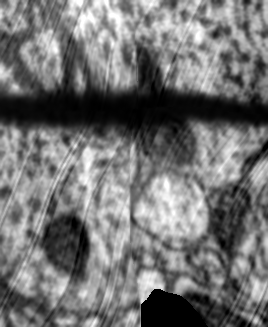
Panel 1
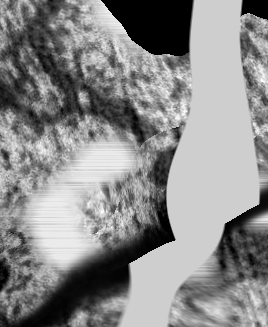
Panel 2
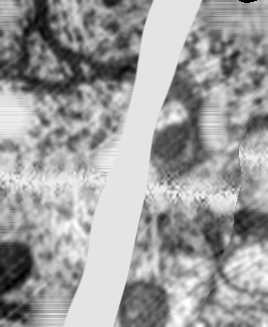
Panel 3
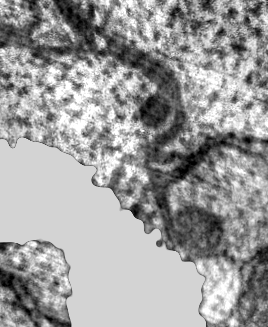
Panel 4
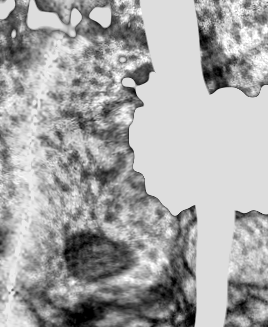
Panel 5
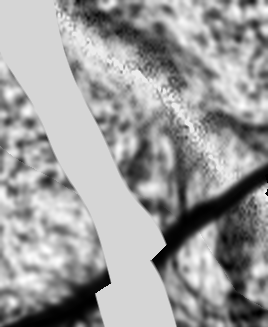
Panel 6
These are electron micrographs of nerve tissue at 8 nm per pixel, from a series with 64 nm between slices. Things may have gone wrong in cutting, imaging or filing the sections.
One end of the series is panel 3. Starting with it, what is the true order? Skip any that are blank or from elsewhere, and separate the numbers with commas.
3, 5, 6, 4, 2, 1

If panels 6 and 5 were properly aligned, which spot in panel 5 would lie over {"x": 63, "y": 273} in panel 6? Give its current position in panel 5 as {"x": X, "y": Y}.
{"x": 65, "y": 221}

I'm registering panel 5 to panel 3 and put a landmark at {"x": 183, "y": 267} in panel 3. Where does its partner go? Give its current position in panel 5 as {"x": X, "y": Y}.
{"x": 146, "y": 212}

